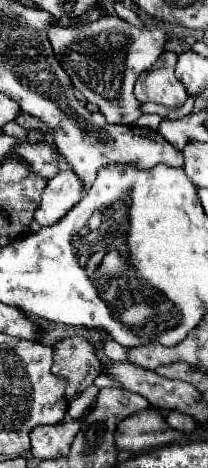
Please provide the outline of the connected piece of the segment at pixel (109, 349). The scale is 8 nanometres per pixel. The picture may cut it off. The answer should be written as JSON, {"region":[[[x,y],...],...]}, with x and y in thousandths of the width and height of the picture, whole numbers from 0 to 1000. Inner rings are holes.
{"region":[[[538,724],[500,729],[500,754],[510,754],[519,767],[538,767],[538,771],[615,771],[615,763],[606,763],[606,746],[577,741],[567,733],[548,733]]]}

